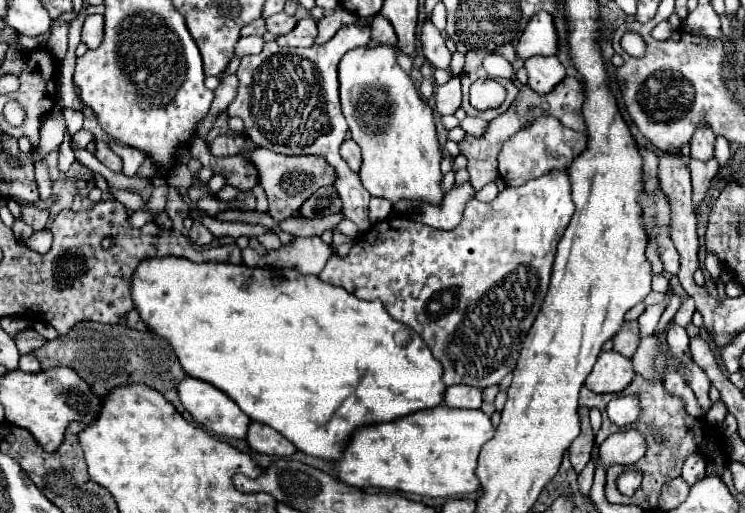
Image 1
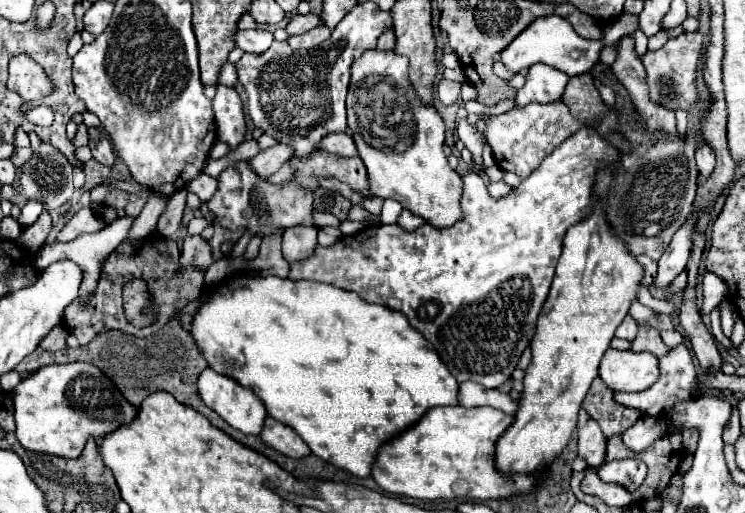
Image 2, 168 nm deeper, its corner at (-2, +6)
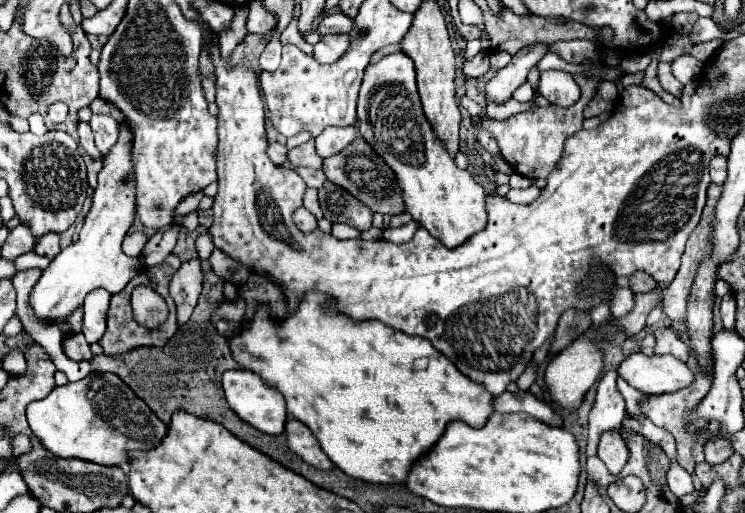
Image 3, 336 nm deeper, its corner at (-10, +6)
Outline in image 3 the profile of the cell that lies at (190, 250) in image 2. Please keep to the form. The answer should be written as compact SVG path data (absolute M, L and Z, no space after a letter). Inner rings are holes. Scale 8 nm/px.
M200 259L182 263L180 269L174 273L170 281L170 297L176 303L178 325L184 325L190 319L202 291L202 279L204 273L200 269Z

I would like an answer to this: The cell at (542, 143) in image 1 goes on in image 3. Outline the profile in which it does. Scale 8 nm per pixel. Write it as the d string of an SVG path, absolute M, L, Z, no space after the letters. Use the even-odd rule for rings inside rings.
M596 77L590 79L578 79L578 85L582 89L582 97L572 105L572 107L558 107L558 105L548 105L548 107L536 107L528 113L518 113L512 115L504 121L492 121L492 119L484 119L482 125L494 135L498 146L502 149L504 159L512 165L512 169L528 179L538 179L538 177L548 177L558 159L562 157L562 147L564 141L574 135L576 131L582 129L582 111L588 105L588 101L594 97L596 87L600 85Z

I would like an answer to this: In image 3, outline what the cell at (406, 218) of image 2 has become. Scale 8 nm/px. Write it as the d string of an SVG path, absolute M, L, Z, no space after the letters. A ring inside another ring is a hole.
M410 221L408 225L402 225L398 229L384 229L382 231L382 239L392 241L392 243L406 243L414 235L414 229L416 227L418 227L418 223L416 221Z

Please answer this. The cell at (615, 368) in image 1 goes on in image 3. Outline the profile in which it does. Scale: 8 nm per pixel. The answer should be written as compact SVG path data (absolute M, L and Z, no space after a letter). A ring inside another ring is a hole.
M634 353L622 361L618 375L646 395L674 393L694 381L694 373L688 369L688 365L674 355L646 357L642 353Z

